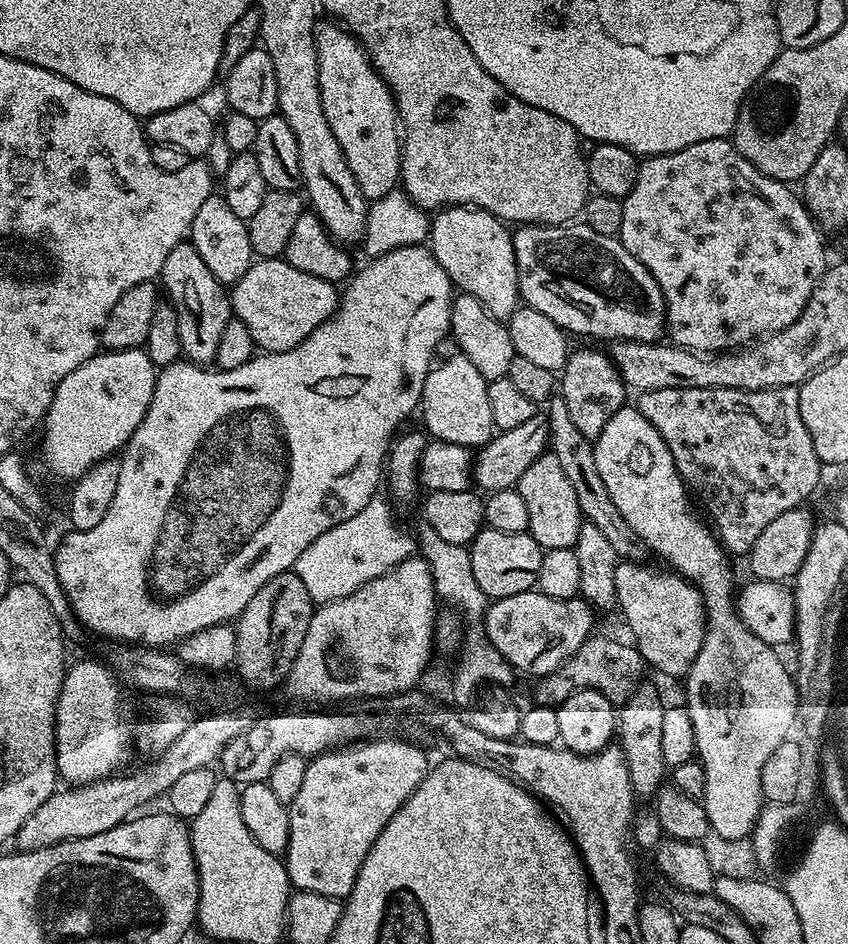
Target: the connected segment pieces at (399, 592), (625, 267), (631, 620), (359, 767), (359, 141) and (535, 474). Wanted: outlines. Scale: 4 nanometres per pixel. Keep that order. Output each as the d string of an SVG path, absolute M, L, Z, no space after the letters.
M413 554L386 574L382 574L378 578L366 582L366 586L354 590L354 594L329 604L319 605L310 618L310 626L306 629L306 638L302 638L302 650L298 650L292 663L292 669L288 671L286 689L288 688L290 695L297 696L300 700L356 700L356 702L363 702L368 696L393 696L399 692L410 691L411 688L415 688L421 683L420 675L428 668L428 659L432 656L432 648L434 652L434 635L438 619L436 604L438 605L438 597L434 578L430 574L430 566L419 555Z
M583 222L559 226L520 226L512 232L516 251L520 298L527 307L542 310L550 322L576 336L593 336L596 340L637 340L655 344L665 335L668 307L654 274L634 258L615 236L598 234Z
M617 563L614 586L618 612L624 615L632 631L634 647L649 669L657 668L664 676L687 677L704 641L704 599L692 581L675 571L659 572L656 568L648 567L647 563Z
M379 736L358 740L355 744L323 752L321 756L308 760L302 787L294 802L288 805L290 842L286 853L286 867L288 882L293 889L322 894L338 901L348 897L354 890L362 862L366 862L366 854L370 854L370 846L374 846L386 822L390 822L390 818L398 814L410 794L414 794L417 786L424 781L430 767L427 754L408 740L399 740L396 736Z
M324 18L317 23L314 35L318 86L326 122L330 122L330 134L338 138L350 174L354 174L354 182L358 182L365 200L382 199L397 187L400 179L402 128L398 123L396 100L388 83L373 68L363 44L347 28Z
M545 451L527 468L526 474L522 474L520 479L518 491L526 501L526 510L530 514L527 532L540 543L541 548L576 547L578 530L586 521L578 506L578 497L570 486L570 478L566 478L562 465L552 451Z

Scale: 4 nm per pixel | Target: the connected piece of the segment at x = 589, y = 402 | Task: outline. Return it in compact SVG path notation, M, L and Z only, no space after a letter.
M573 351L559 377L558 392L564 397L566 410L570 410L570 419L577 424L578 430L582 430L582 434L586 434L586 438L591 441L595 441L596 436L602 434L602 426L606 426L606 422L610 422L613 414L626 404L624 379L620 377L620 372L607 351Z

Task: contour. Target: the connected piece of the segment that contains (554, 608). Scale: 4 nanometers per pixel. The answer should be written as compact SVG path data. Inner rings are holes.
M539 590L523 592L522 594L510 594L501 600L492 600L482 621L484 635L493 648L502 654L507 664L511 664L517 673L529 672L532 678L548 676L552 671L578 650L578 646L588 644L588 635L592 632L592 623L595 622L597 613L591 604L583 598L575 600L563 600L562 598L550 598Z

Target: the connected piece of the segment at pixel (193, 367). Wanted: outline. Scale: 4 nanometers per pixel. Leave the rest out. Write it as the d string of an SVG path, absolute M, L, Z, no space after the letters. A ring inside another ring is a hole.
M423 243L406 245L390 250L376 259L369 259L366 264L368 265L361 272L359 269L343 285L340 292L340 307L337 308L335 314L326 322L322 322L322 326L318 326L318 330L311 332L298 346L294 346L285 352L266 352L253 355L252 359L246 362L246 366L237 366L235 370L230 370L229 372L205 370L201 365L191 362L173 362L166 365L157 375L156 394L150 398L148 413L142 418L140 428L134 430L134 434L128 439L127 444L124 445L122 455L119 457L118 494L114 494L114 502L110 502L110 510L106 510L106 515L102 518L102 522L98 522L98 526L94 526L94 530L86 530L85 532L69 531L69 536L60 545L57 543L54 548L58 582L62 582L62 590L70 602L72 613L76 615L77 620L82 622L85 629L93 628L100 636L124 636L123 643L128 646L168 646L164 644L173 643L172 645L175 645L181 638L194 634L198 628L209 628L221 622L235 621L237 615L244 611L244 604L250 602L250 598L254 594L258 594L258 590L262 586L266 586L266 582L270 578L274 578L276 573L285 571L286 566L293 563L294 558L300 555L300 549L305 548L309 540L314 539L321 532L330 530L333 524L346 522L346 518L352 516L364 504L365 500L373 499L372 484L378 483L379 480L381 483L382 480L382 454L387 453L390 447L390 438L395 437L398 432L396 420L402 419L404 412L410 411L411 408L413 411L414 406L419 405L420 385L426 378L428 369L433 363L432 355L435 354L436 347L443 340L446 340L446 337L449 335L454 285L446 274L446 270L442 270L438 258L434 258L431 247L425 246Z

